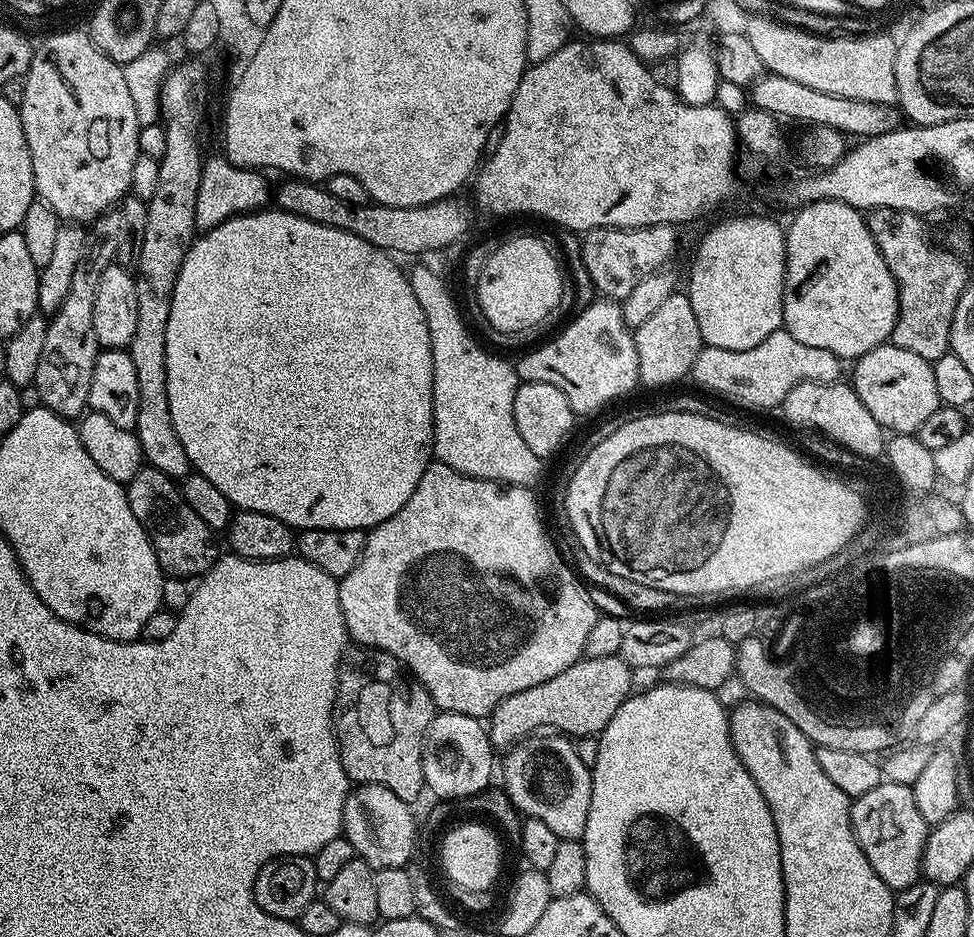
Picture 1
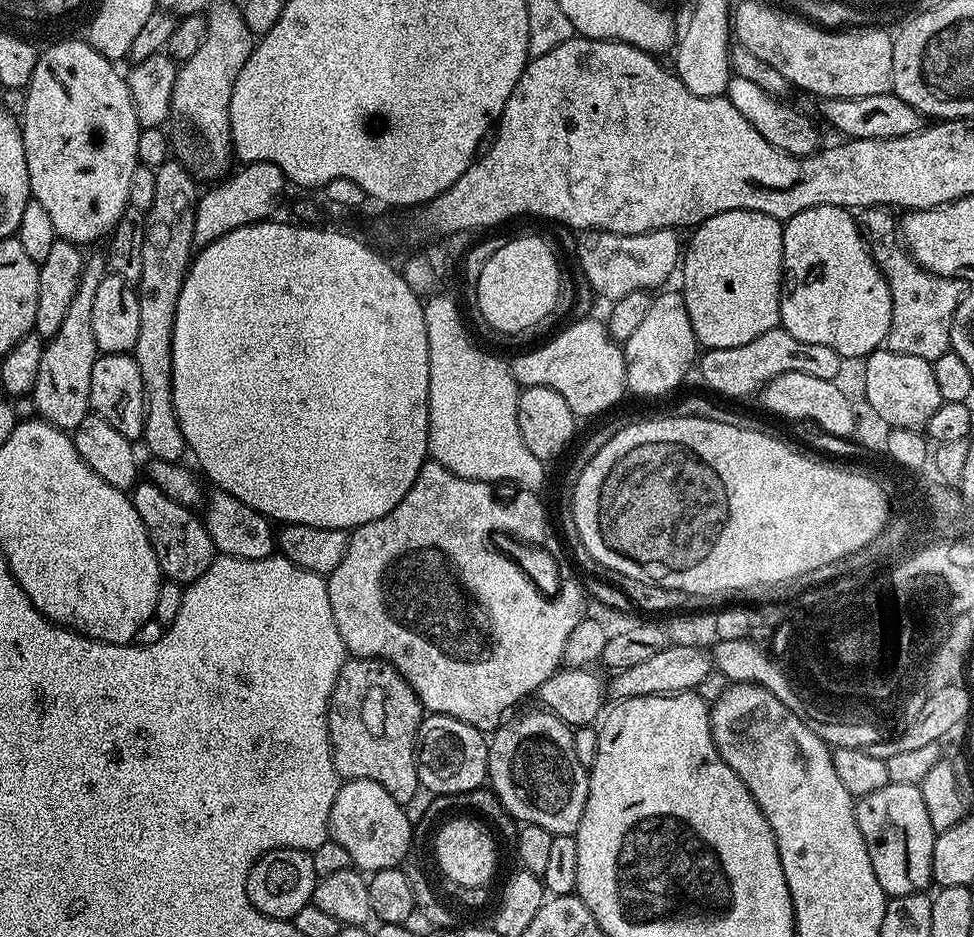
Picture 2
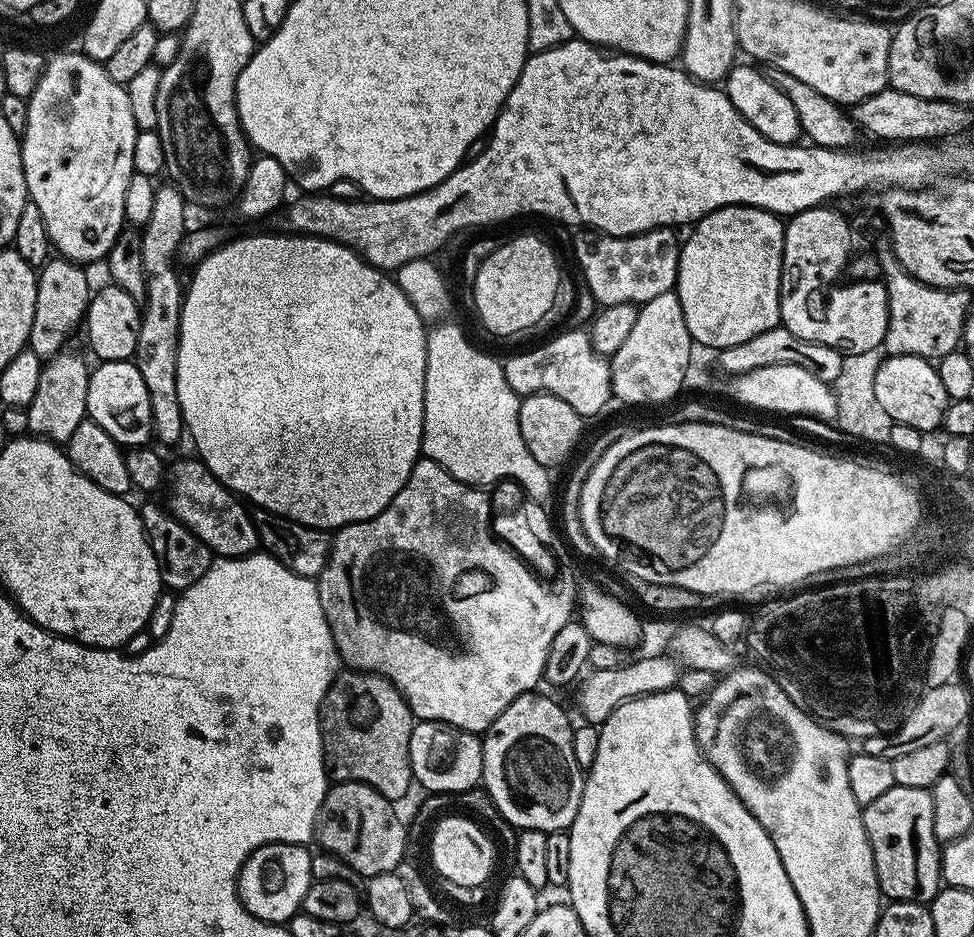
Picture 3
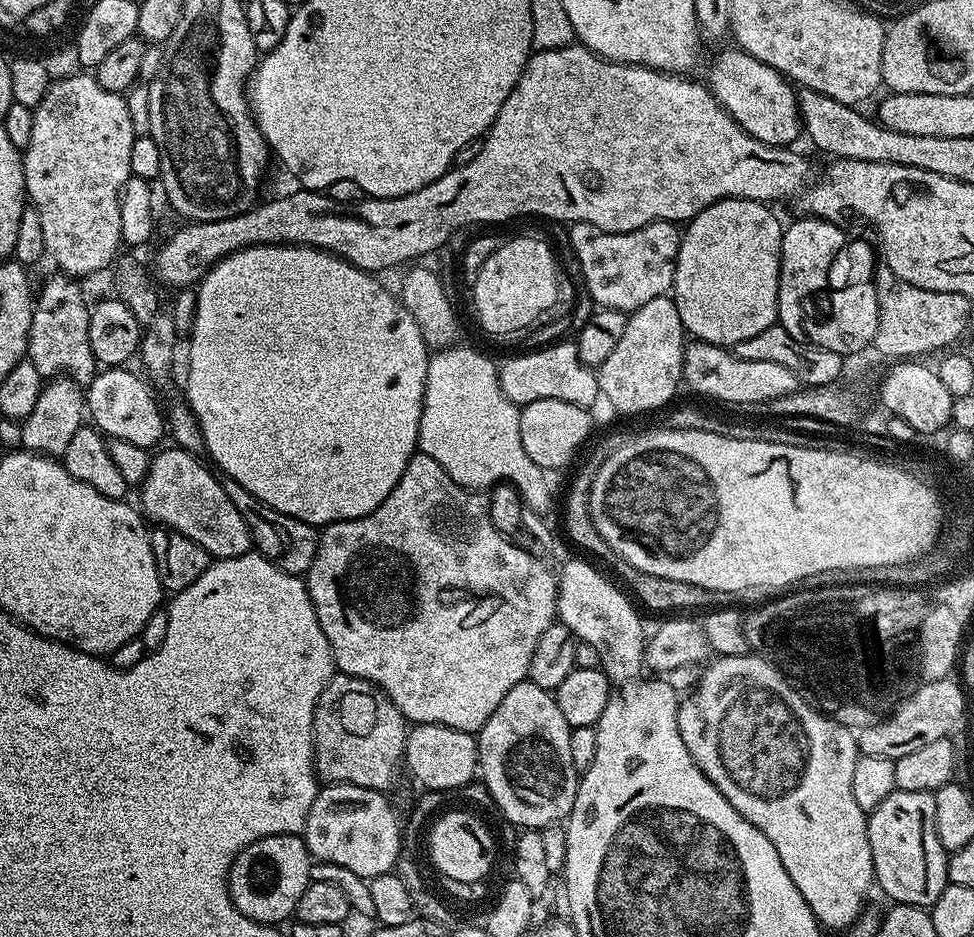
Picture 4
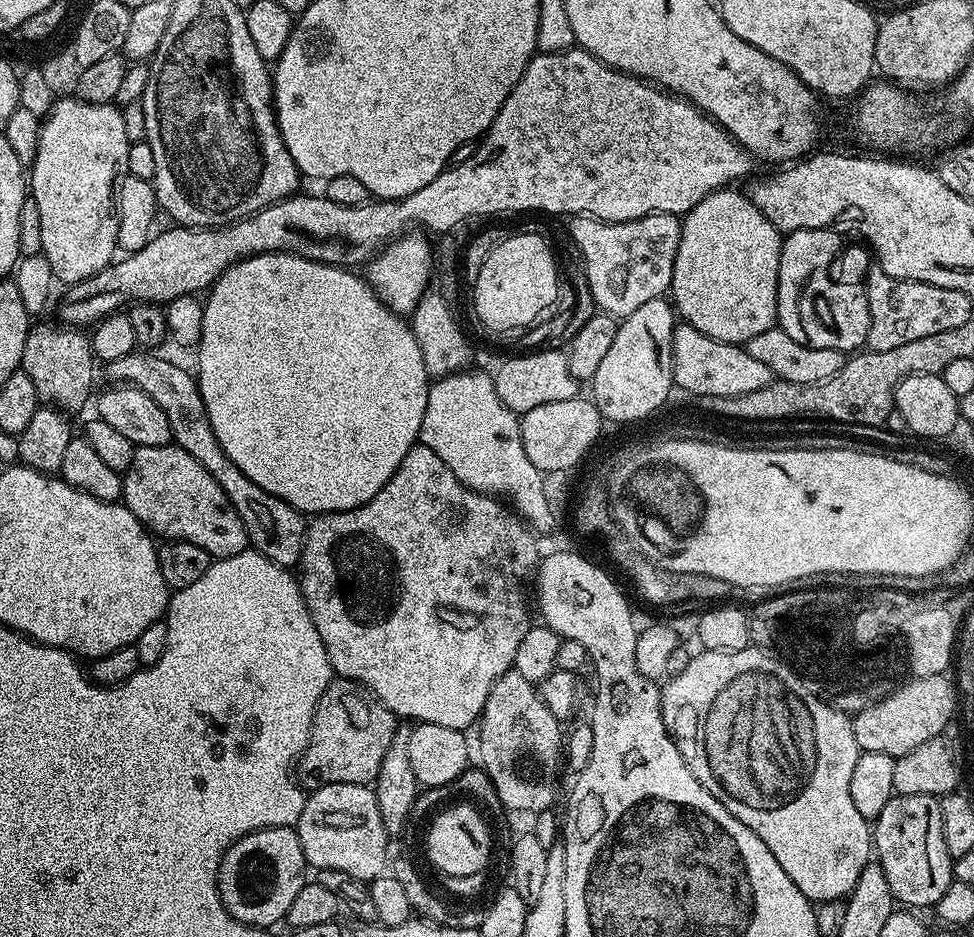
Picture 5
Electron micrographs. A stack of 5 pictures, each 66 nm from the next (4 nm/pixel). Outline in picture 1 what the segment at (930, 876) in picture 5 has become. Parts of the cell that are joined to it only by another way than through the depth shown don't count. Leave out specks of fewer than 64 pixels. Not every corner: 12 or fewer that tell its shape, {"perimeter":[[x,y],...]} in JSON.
{"perimeter":[[881,782],[850,807],[854,838],[893,890],[922,876],[930,825],[911,787]]}

